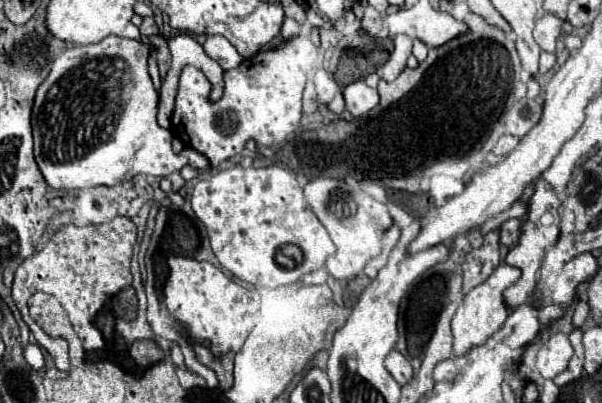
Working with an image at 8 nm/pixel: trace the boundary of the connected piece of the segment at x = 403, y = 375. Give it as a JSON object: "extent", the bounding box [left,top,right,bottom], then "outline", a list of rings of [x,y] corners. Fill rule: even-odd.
{"extent":[386,350,412,384],"outline":[[[392,350],[386,358],[386,370],[394,376],[394,380],[398,384],[406,384],[412,378],[412,366],[408,362],[408,358],[404,358],[398,350]]]}

